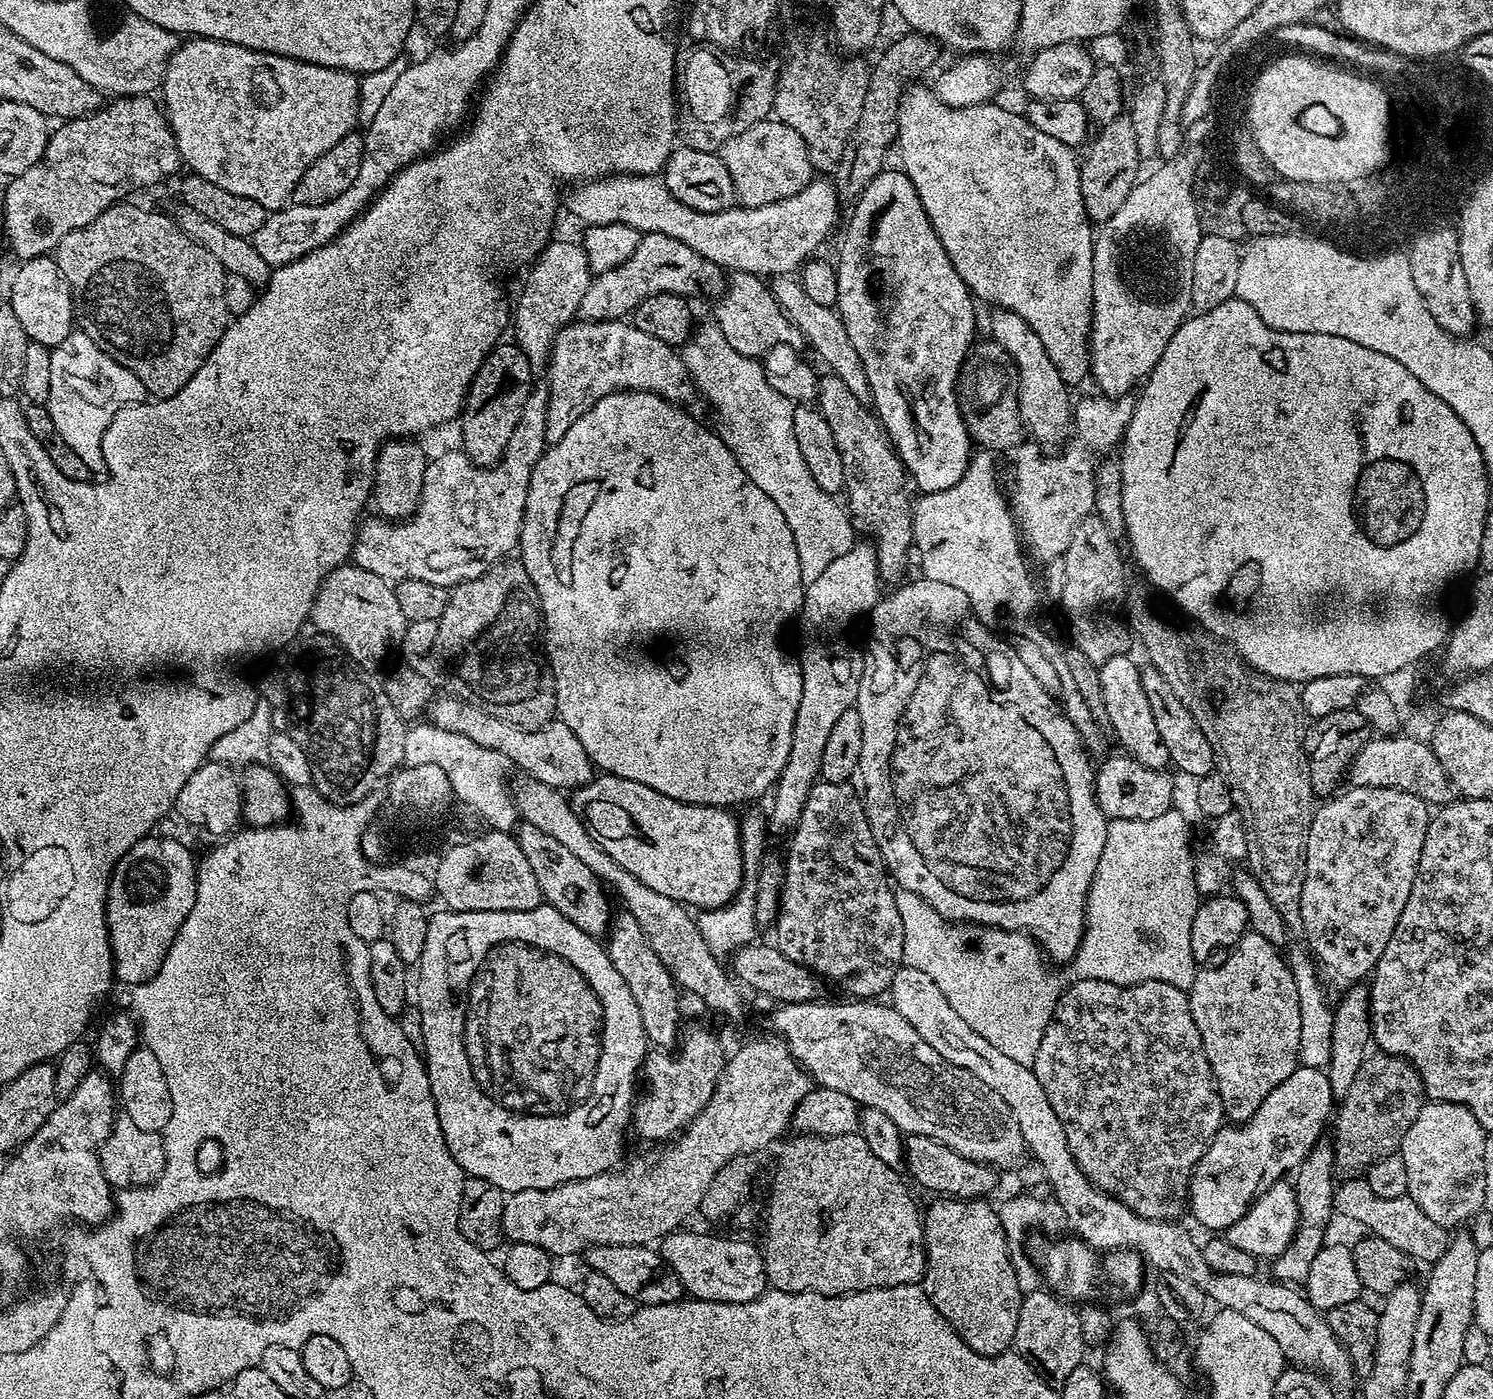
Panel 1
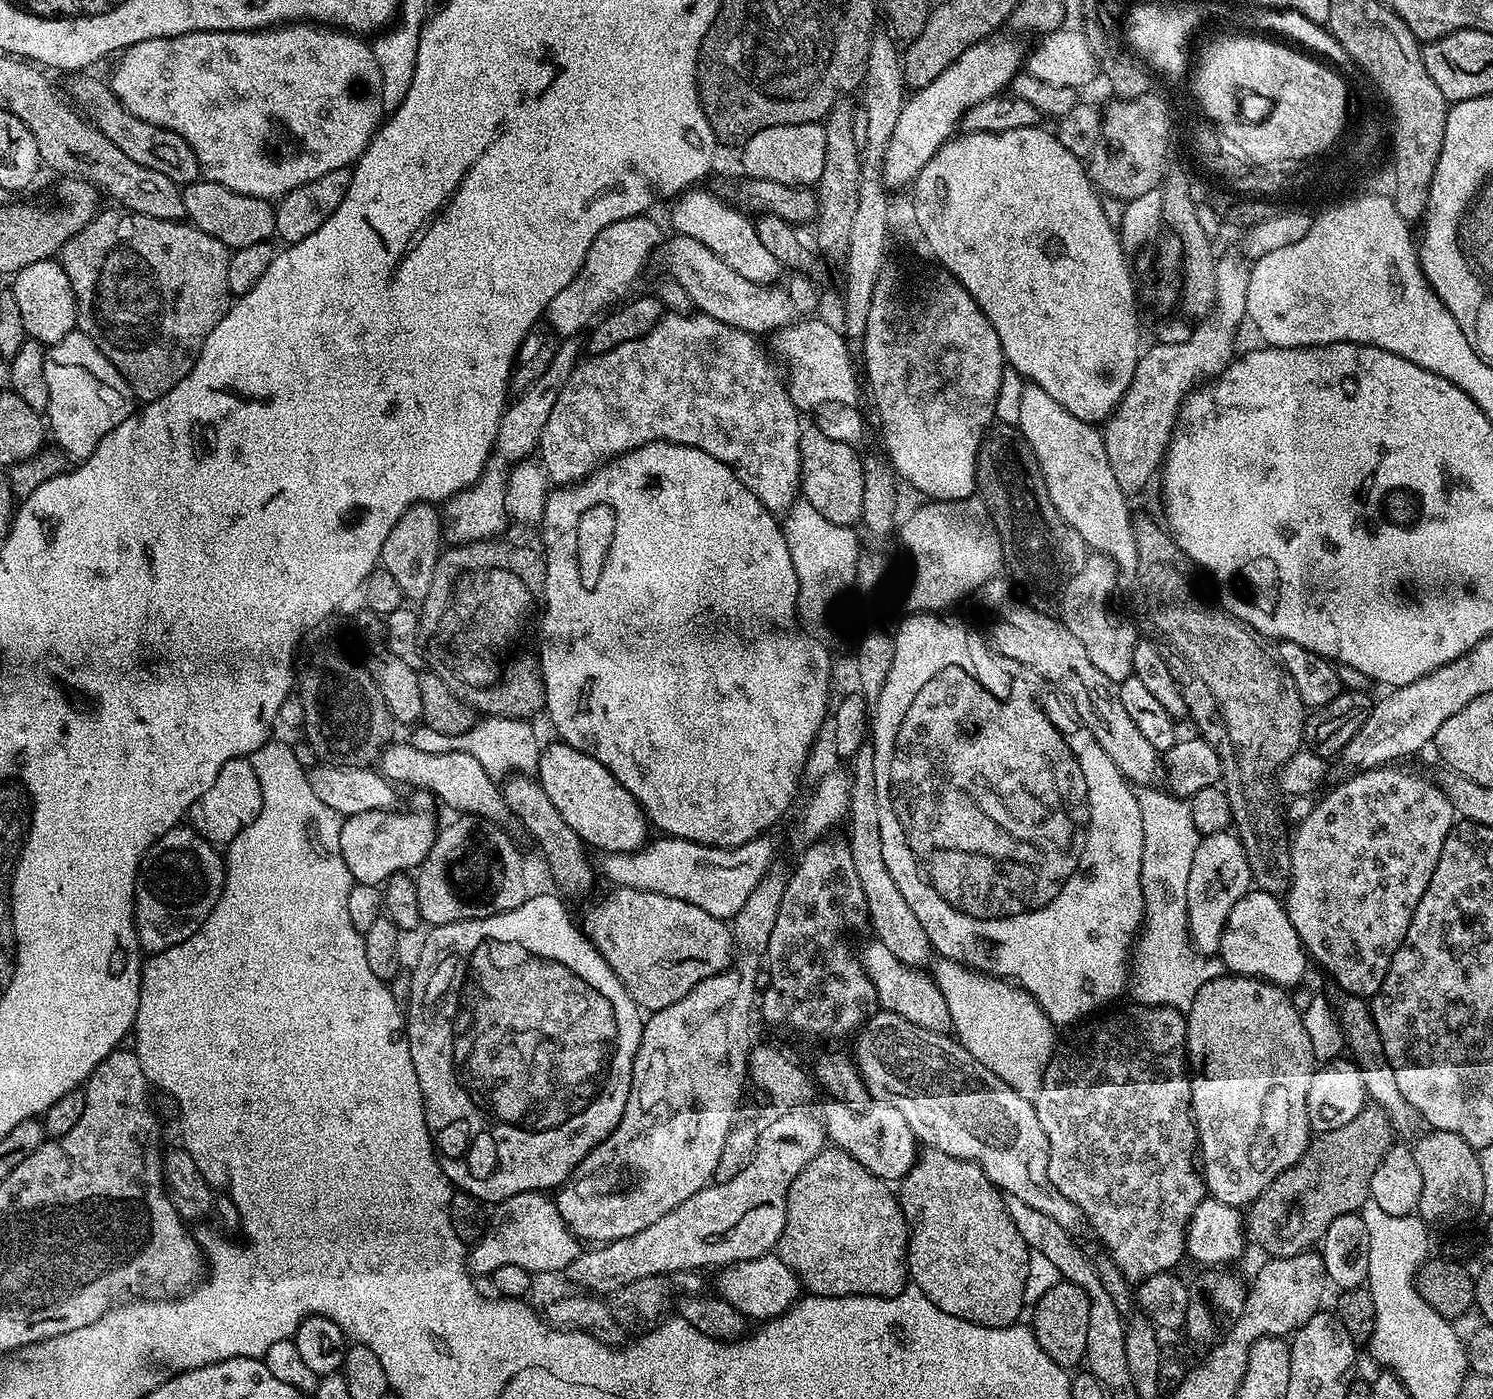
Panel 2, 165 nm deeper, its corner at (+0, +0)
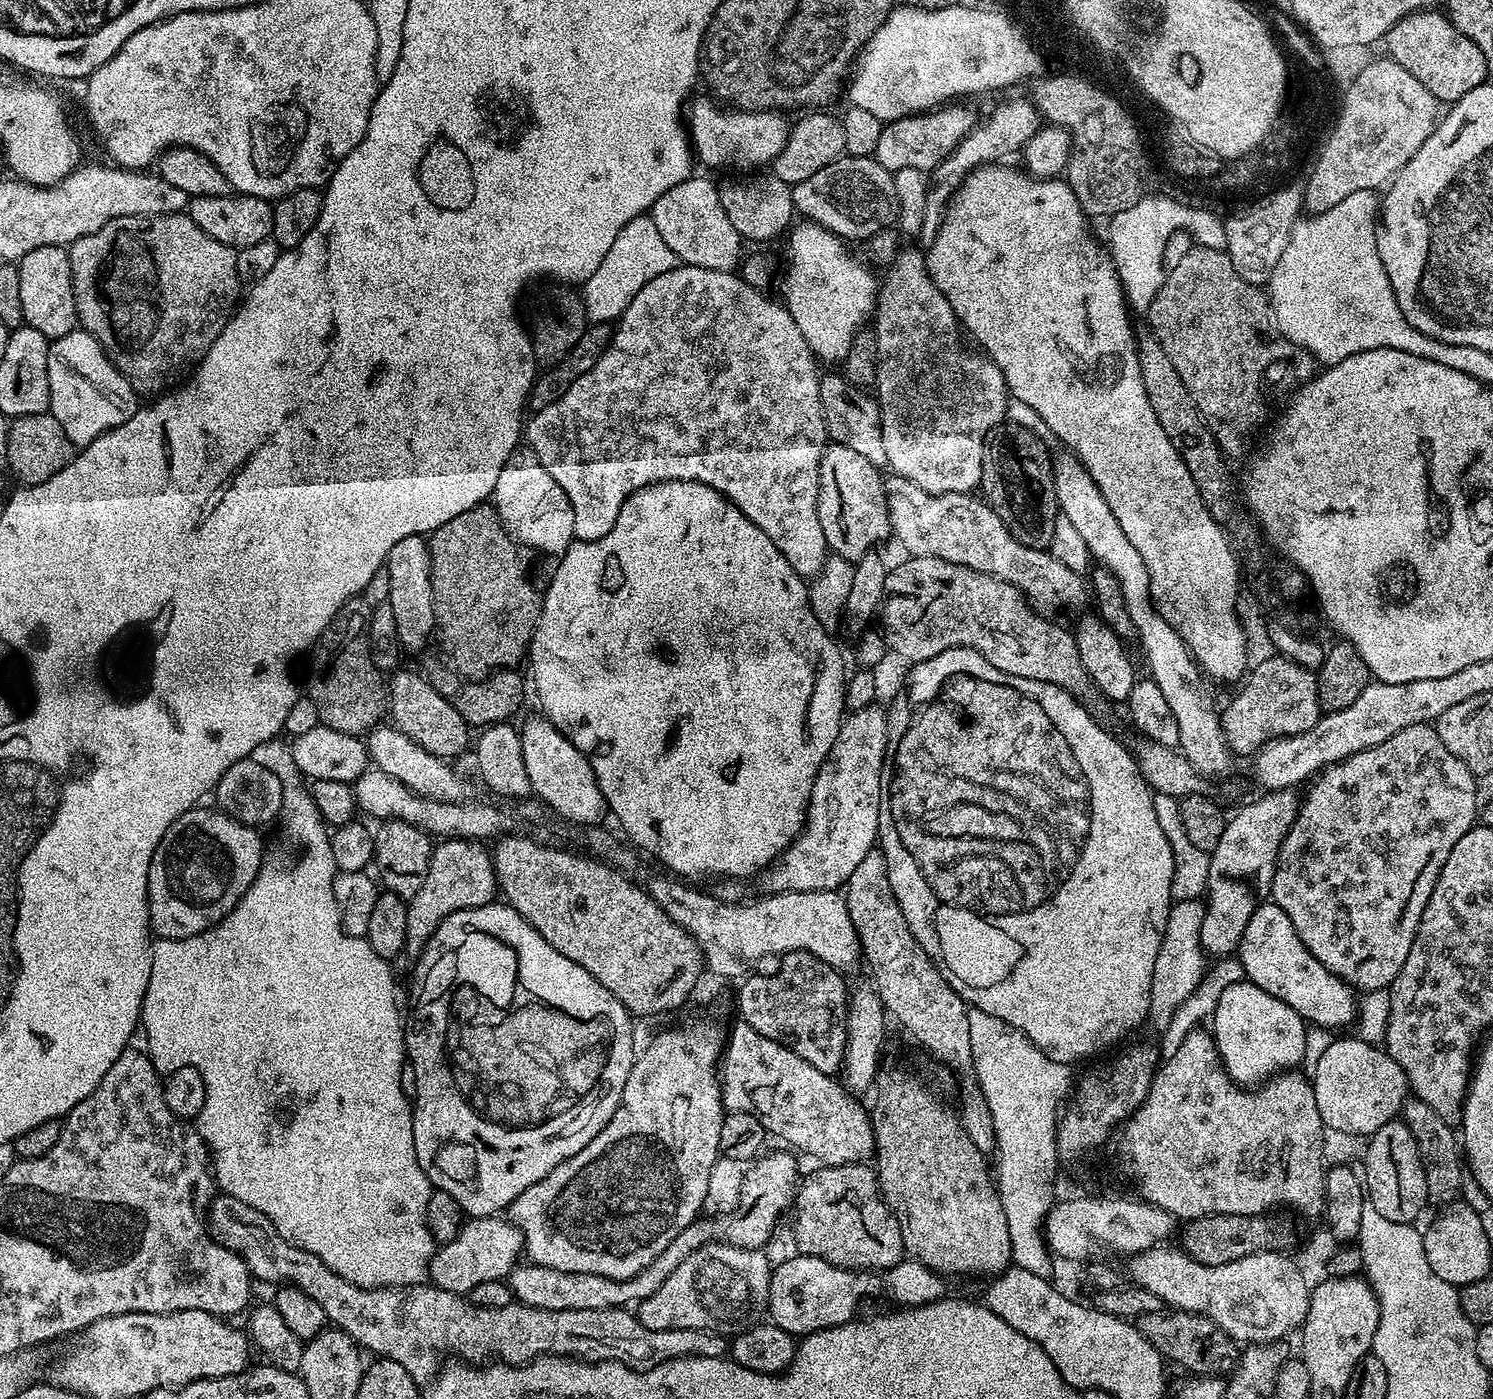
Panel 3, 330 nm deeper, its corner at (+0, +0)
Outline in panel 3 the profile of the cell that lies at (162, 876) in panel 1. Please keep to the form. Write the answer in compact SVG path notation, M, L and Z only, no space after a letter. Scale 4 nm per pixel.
M197 806L192 808L162 838L158 850L154 850L154 858L150 862L148 875L148 923L155 935L162 940L190 938L204 932L207 928L226 915L246 894L246 890L260 873L261 864L265 863L264 844L255 827L243 824L235 817L221 810L213 810Z

